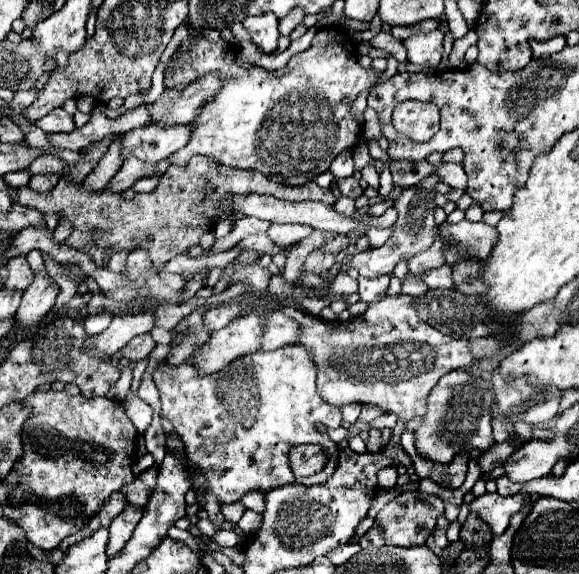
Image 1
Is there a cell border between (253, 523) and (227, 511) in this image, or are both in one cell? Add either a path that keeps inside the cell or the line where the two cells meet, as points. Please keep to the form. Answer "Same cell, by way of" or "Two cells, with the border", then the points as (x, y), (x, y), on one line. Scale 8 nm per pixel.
Two cells, with the border (237, 525), (237, 522), (239, 522), (241, 516), (243, 516), (243, 512), (246, 509)

